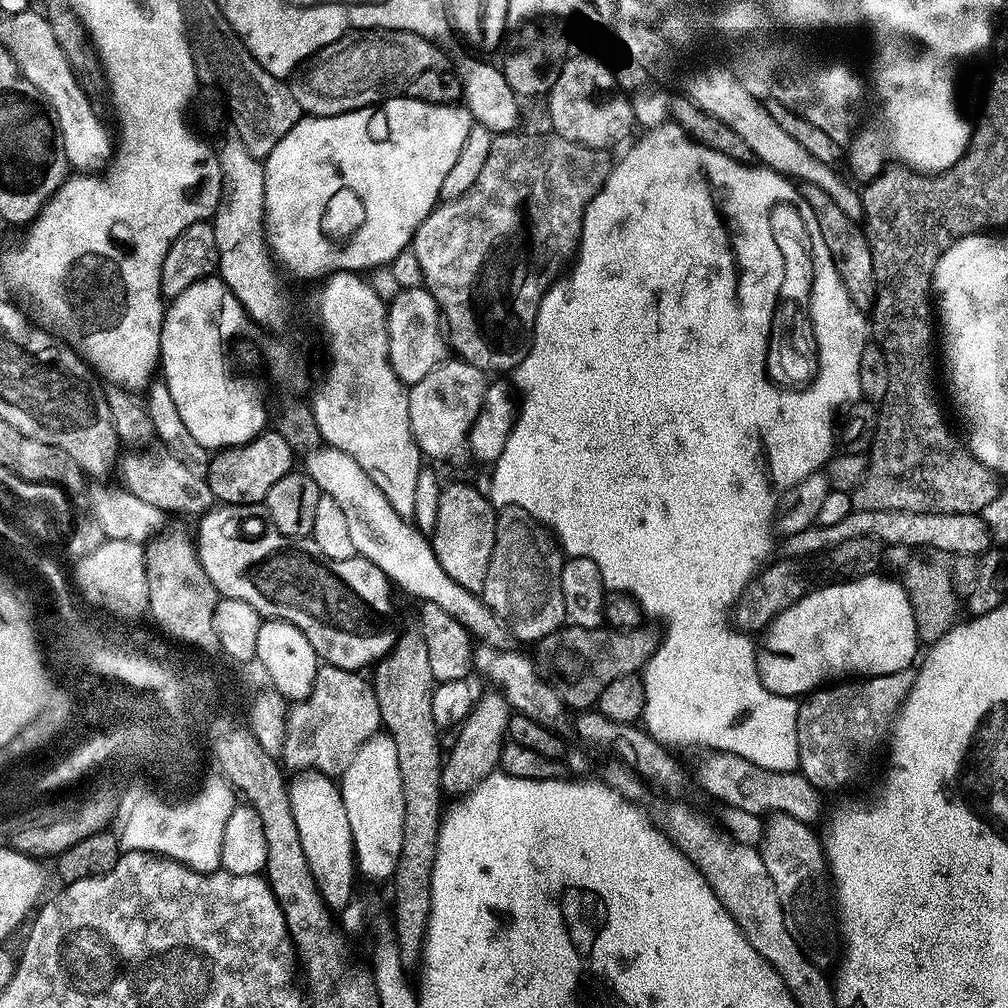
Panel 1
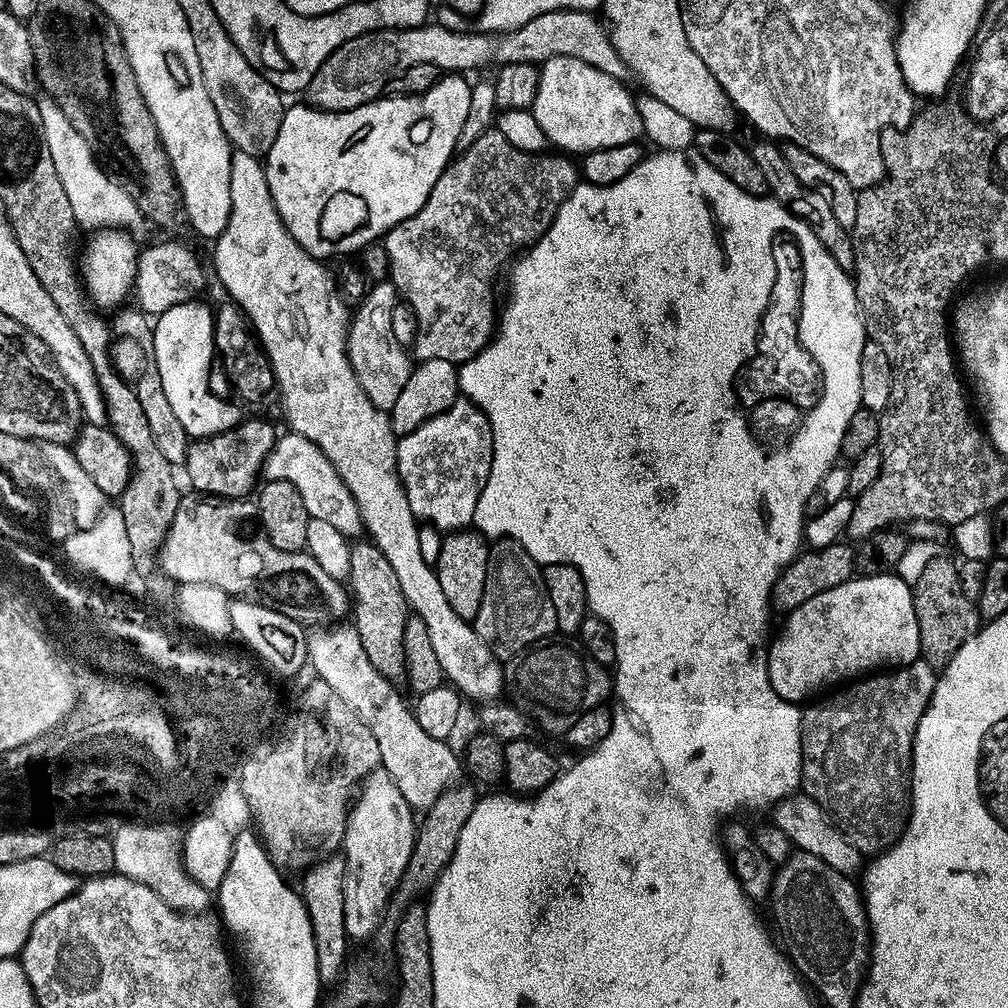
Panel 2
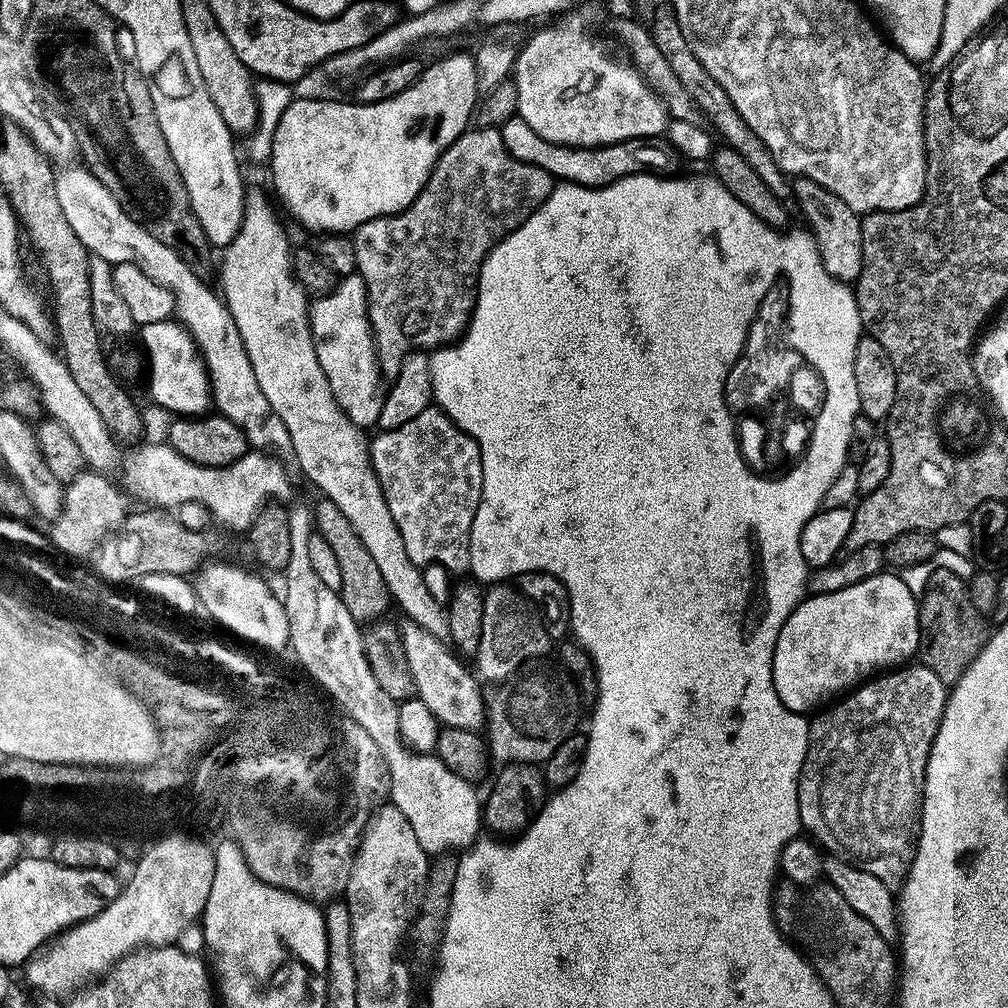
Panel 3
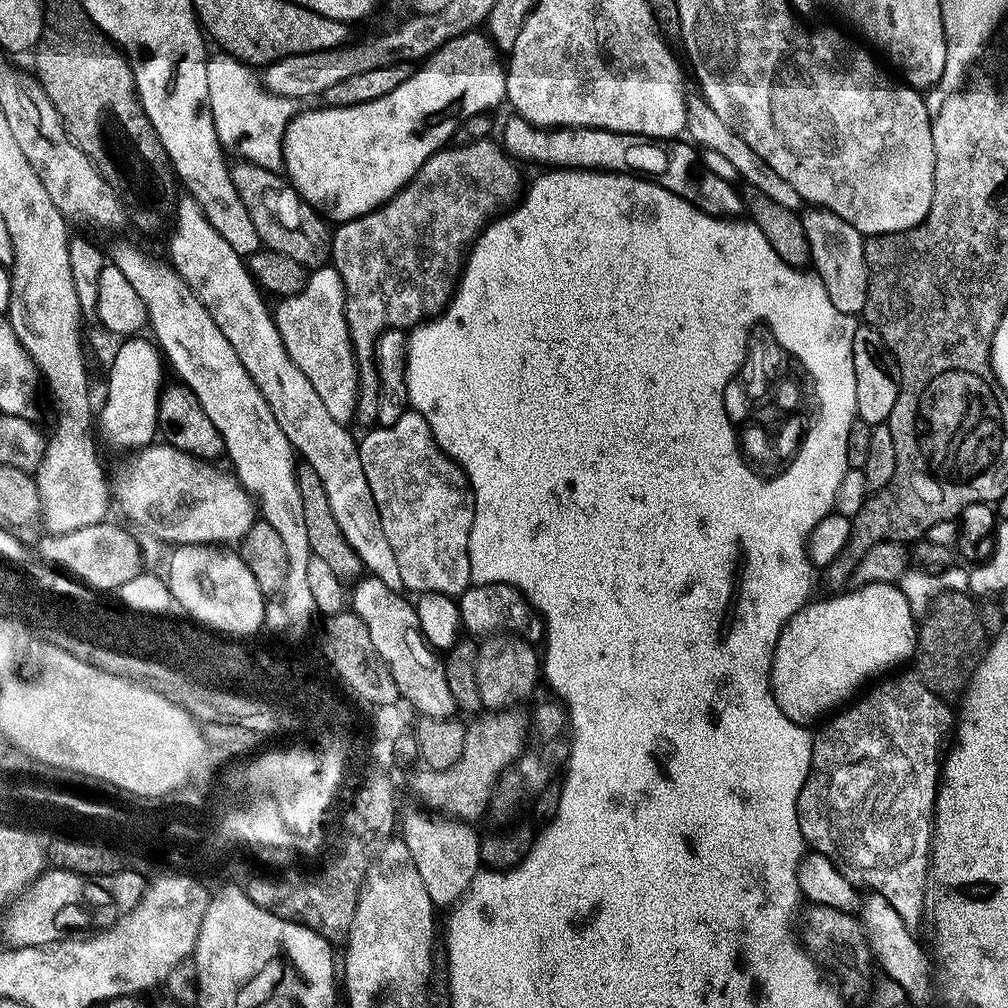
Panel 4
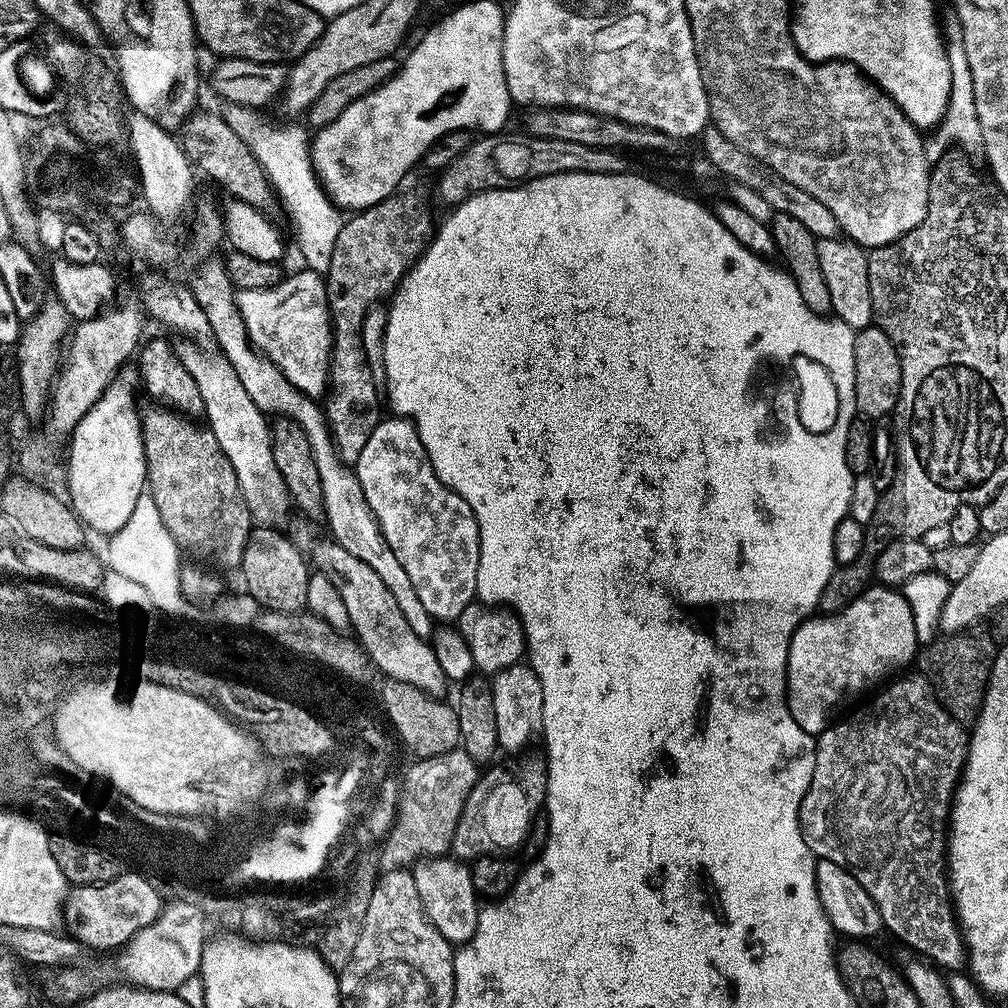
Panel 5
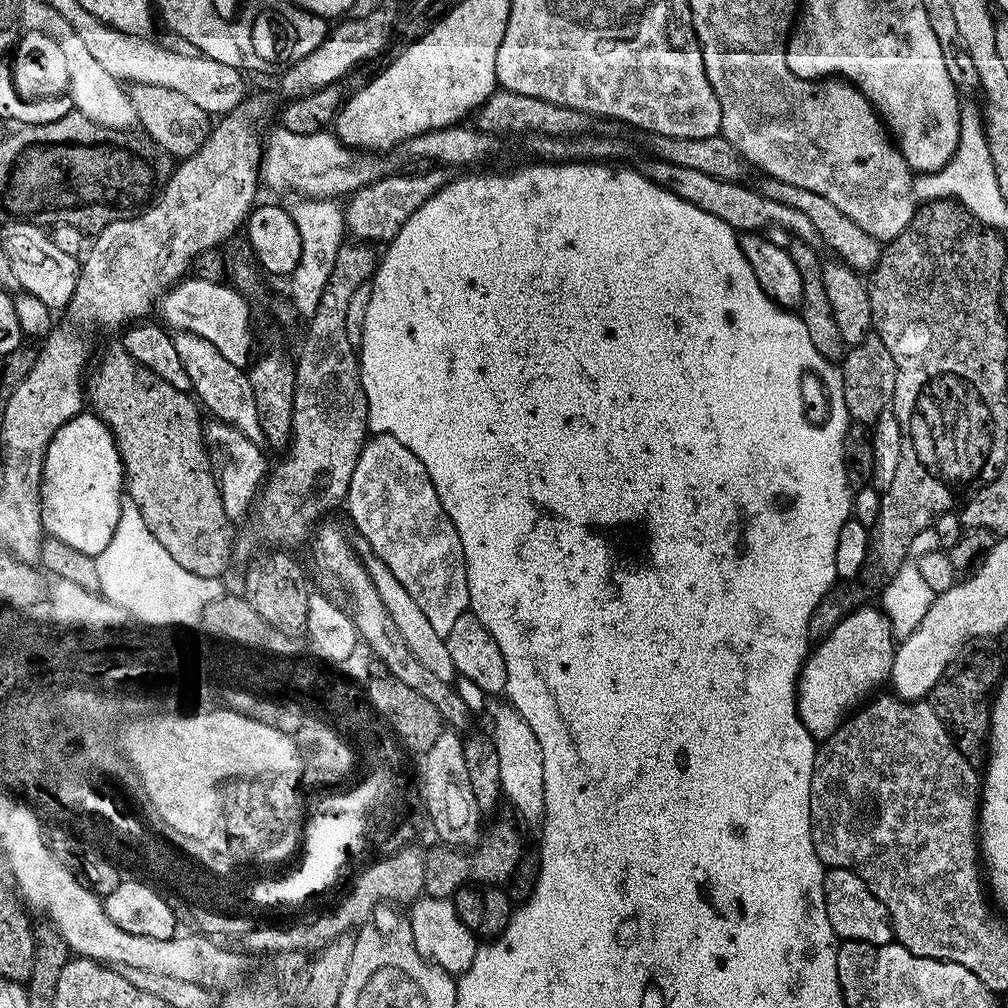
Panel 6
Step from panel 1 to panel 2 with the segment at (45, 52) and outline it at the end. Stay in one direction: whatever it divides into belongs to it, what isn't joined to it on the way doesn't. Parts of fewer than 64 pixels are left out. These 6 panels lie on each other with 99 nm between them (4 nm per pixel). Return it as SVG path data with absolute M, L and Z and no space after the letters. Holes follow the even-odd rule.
M51 98L41 99L39 106L44 141L50 150L50 158L54 158L54 170L58 170L58 182L62 182L66 198L70 198L70 206L77 225L83 229L93 224L93 229L108 230L113 226L128 226L124 224L130 223L134 218L137 219L138 213L131 191L127 187L124 189L122 185L115 184L100 169L93 145L88 144L86 138L78 134L78 130L74 130L67 111Z

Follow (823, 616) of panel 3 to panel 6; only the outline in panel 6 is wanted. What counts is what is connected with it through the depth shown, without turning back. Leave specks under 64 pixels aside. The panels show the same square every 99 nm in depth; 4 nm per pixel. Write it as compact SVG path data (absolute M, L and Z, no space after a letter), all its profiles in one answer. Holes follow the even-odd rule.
M865 606L838 622L838 626L834 626L834 630L817 644L820 645L811 649L800 670L796 685L796 714L812 739L823 742L873 695L871 692L883 680L885 683L889 679L894 633L879 607Z

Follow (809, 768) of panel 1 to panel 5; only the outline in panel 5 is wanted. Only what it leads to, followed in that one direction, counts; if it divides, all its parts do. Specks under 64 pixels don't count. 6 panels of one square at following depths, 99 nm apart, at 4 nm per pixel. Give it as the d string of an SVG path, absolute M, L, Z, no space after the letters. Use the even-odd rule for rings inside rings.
M927 675L924 676L908 676L905 680L896 680L893 679L885 692L877 691L872 701L869 702L865 708L860 708L857 710L853 716L848 716L845 720L837 719L835 722L829 723L828 727L820 733L819 736L815 737L816 741L816 757L814 758L814 774L810 778L810 786L806 790L806 794L802 798L802 806L800 807L800 833L802 838L806 842L806 846L810 846L813 856L817 860L829 860L830 862L835 862L836 865L842 866L850 874L854 874L854 878L858 878L858 882L862 882L862 886L866 890L866 894L870 894L870 898L878 906L878 914L880 915L881 925L885 929L888 928L905 944L908 948L913 948L916 952L921 952L923 959L925 961L931 962L937 969L945 970L944 968L956 968L952 970L960 970L965 967L966 964L966 949L964 946L964 934L960 930L959 924L956 922L956 909L953 908L952 902L950 899L950 893L948 891L948 869L946 867L946 829L948 826L948 817L952 811L952 798L956 794L956 786L960 783L960 774L964 771L964 763L968 757L968 741L970 739L969 733L961 726L960 723L954 719L951 714L946 711L946 709L941 706L936 697L936 691L932 689L931 679Z

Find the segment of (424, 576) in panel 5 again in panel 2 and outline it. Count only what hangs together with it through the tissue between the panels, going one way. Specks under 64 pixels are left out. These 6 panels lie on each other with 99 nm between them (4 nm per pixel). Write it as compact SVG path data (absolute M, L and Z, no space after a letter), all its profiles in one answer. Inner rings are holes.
M458 398L444 413L438 414L436 417L424 421L412 433L399 437L396 442L396 472L400 475L400 487L404 489L404 497L410 506L413 516L417 521L427 522L431 527L439 530L441 533L447 534L457 530L464 530L472 524L474 518L474 510L478 506L478 498L482 494L482 490L488 481L490 474L490 466L492 465L492 427L486 418L486 414L480 411L471 400L467 398Z

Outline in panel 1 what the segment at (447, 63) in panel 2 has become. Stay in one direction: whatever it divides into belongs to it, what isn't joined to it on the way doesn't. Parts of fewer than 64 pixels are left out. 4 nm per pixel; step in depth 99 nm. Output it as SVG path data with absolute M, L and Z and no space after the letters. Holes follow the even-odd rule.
M367 28L361 32L347 32L342 38L338 38L338 42L322 46L322 50L318 50L296 69L290 80L294 102L298 102L301 113L310 116L337 116L359 108L371 108L389 99L399 89L396 87L400 83L401 87L405 82L422 74L422 70L445 67L444 52L440 48L443 47L439 43L402 30Z

